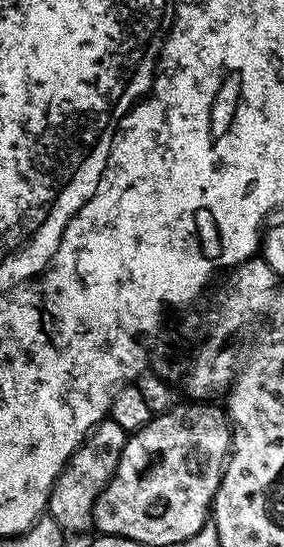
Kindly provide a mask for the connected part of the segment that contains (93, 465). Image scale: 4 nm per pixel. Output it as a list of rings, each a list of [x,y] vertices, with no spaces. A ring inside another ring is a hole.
[[[109,416],[102,419],[99,426],[91,430],[90,435],[76,448],[76,452],[66,462],[60,476],[52,484],[48,514],[54,517],[58,526],[66,530],[90,530],[93,520],[93,505],[101,490],[109,483],[116,472],[117,461],[124,449],[128,432],[116,424]]]

